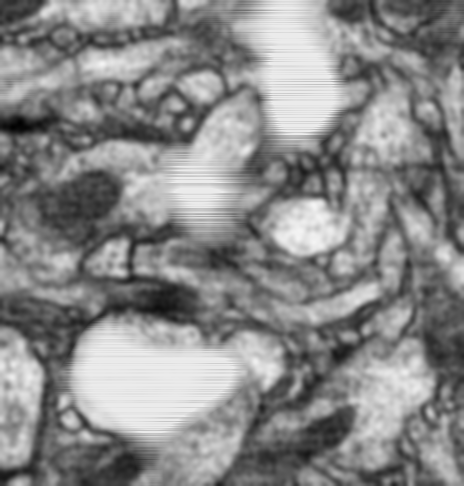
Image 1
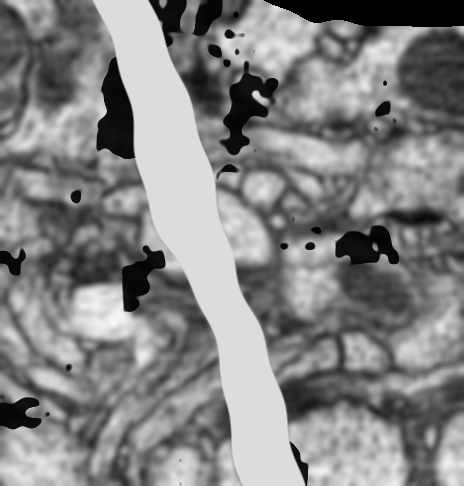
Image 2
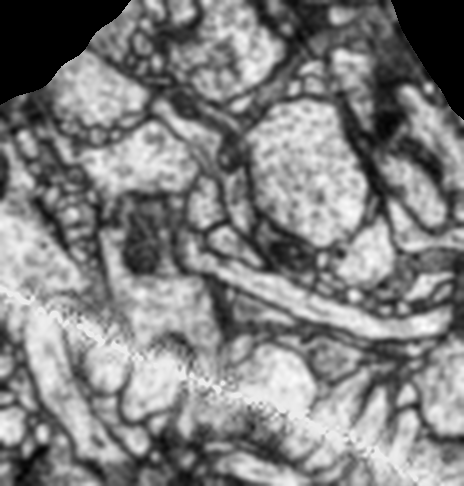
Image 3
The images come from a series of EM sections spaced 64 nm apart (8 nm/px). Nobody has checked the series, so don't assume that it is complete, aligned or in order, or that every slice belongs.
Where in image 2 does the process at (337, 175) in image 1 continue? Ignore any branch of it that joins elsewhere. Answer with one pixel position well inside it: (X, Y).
(56, 281)

